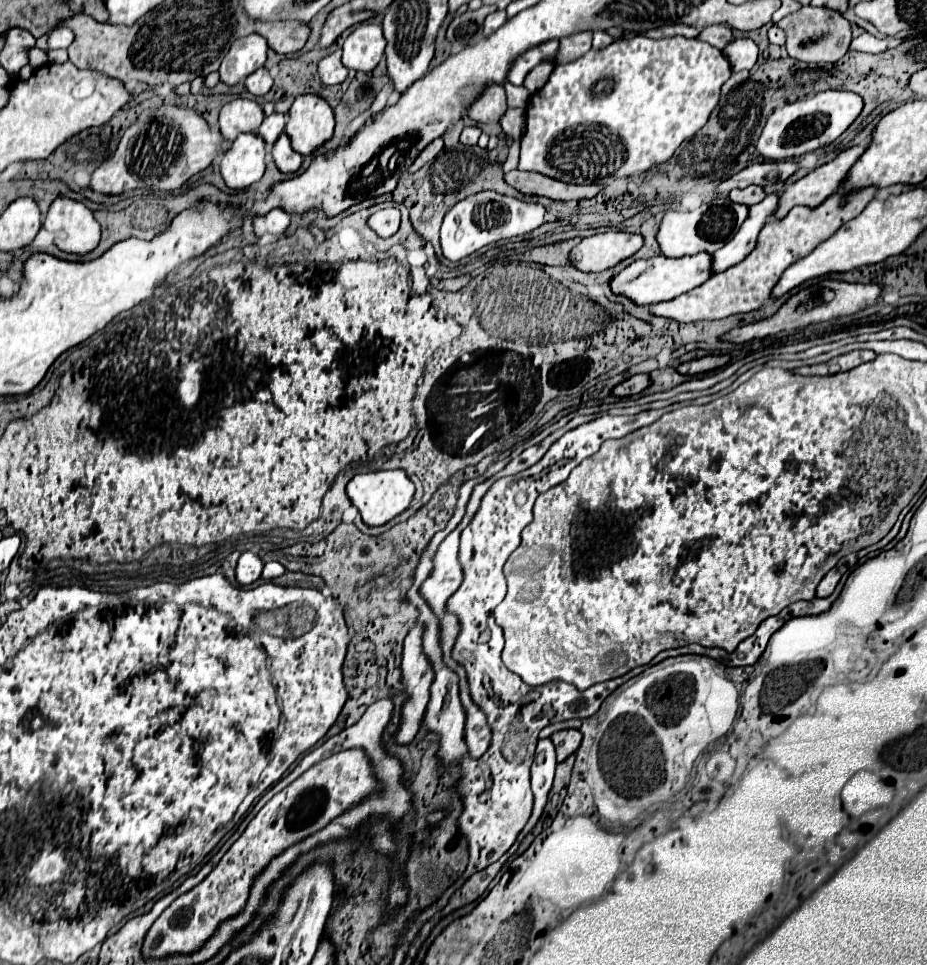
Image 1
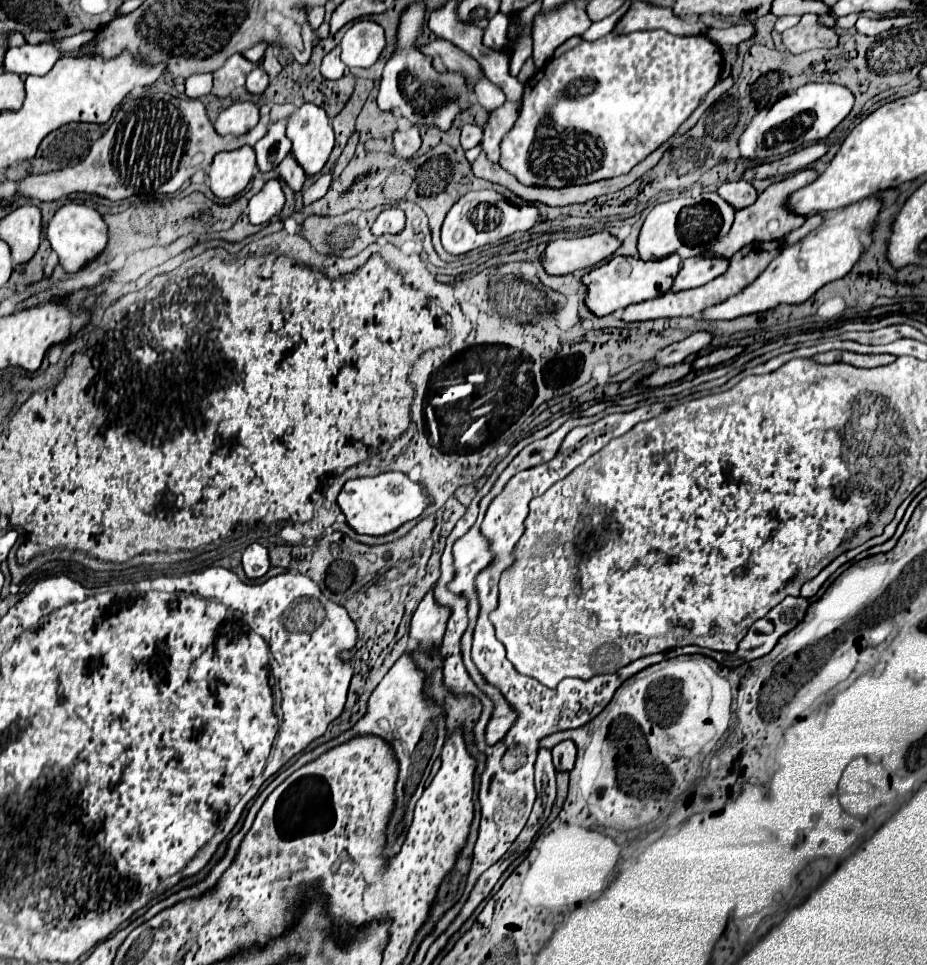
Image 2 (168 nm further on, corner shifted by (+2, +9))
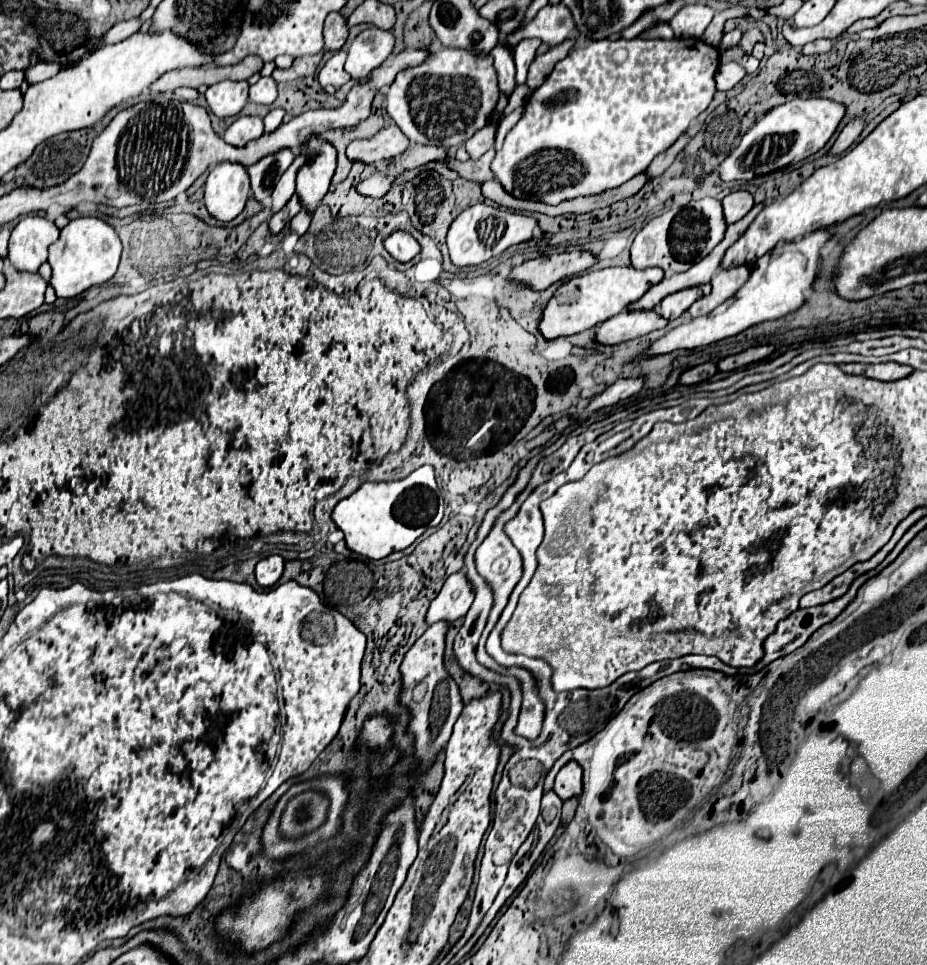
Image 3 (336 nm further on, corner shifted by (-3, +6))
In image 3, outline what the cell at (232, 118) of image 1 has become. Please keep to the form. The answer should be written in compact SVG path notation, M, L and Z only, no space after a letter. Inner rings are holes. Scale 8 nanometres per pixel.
M239 117L229 129L225 131L225 143L233 147L245 147L249 141L259 139L263 135L263 121L259 117Z

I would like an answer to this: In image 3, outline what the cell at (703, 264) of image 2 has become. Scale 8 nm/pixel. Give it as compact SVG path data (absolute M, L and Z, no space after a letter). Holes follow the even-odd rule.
M701 285L701 287L691 287L689 291L677 291L677 295L669 295L663 299L663 303L659 305L657 313L663 317L663 319L677 319L681 317L697 299L709 295L711 291L711 285Z

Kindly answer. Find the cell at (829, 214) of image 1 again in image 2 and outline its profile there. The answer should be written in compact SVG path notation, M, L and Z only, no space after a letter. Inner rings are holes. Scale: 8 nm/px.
M812 214L806 218L806 222L802 224L802 228L796 228L792 230L788 236L776 240L776 242L754 242L752 246L744 246L740 252L736 252L736 256L732 256L732 264L730 268L720 274L718 278L714 278L712 282L700 286L700 288L690 288L690 290L680 290L680 292L666 292L666 294L660 294L652 300L646 300L646 302L638 302L638 304L632 304L628 308L622 310L622 320L626 322L634 322L634 320L654 320L654 318L672 318L672 316L700 316L700 312L704 312L706 308L710 306L716 306L724 300L728 300L730 296L738 294L740 288L748 288L748 284L752 284L762 272L764 268L786 248L786 246L792 246L796 244L798 240L802 240L804 236L808 236L814 228L818 228L820 224L824 222L824 216L822 214Z

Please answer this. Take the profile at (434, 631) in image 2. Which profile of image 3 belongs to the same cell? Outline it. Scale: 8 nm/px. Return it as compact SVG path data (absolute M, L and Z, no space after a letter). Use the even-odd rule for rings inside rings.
M457 571L449 575L439 595L431 601L431 607L427 611L427 623L431 625L441 619L453 623L455 619L463 617L469 611L473 597L475 597L473 585L469 583L465 571Z

